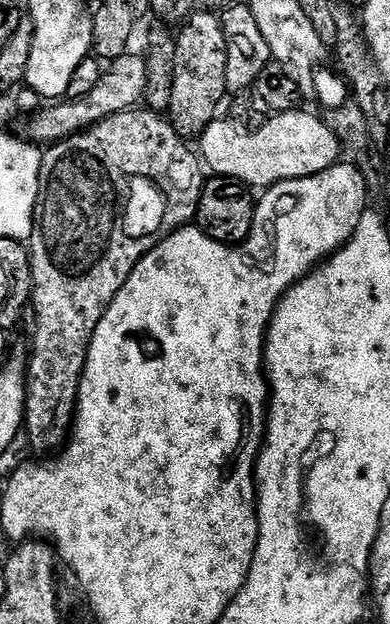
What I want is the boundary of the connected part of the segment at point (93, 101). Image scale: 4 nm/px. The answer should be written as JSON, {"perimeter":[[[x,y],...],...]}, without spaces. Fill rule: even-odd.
{"perimeter":[[[128,51],[123,57],[117,57],[115,61],[105,66],[102,77],[96,83],[92,91],[84,94],[82,98],[74,100],[62,99],[57,103],[50,103],[47,109],[38,107],[29,115],[26,126],[20,131],[21,136],[28,142],[33,142],[39,147],[49,147],[56,141],[63,141],[65,137],[71,137],[73,133],[80,133],[89,129],[97,121],[105,117],[111,117],[117,113],[123,113],[135,108],[140,98],[146,91],[146,58]]]}

